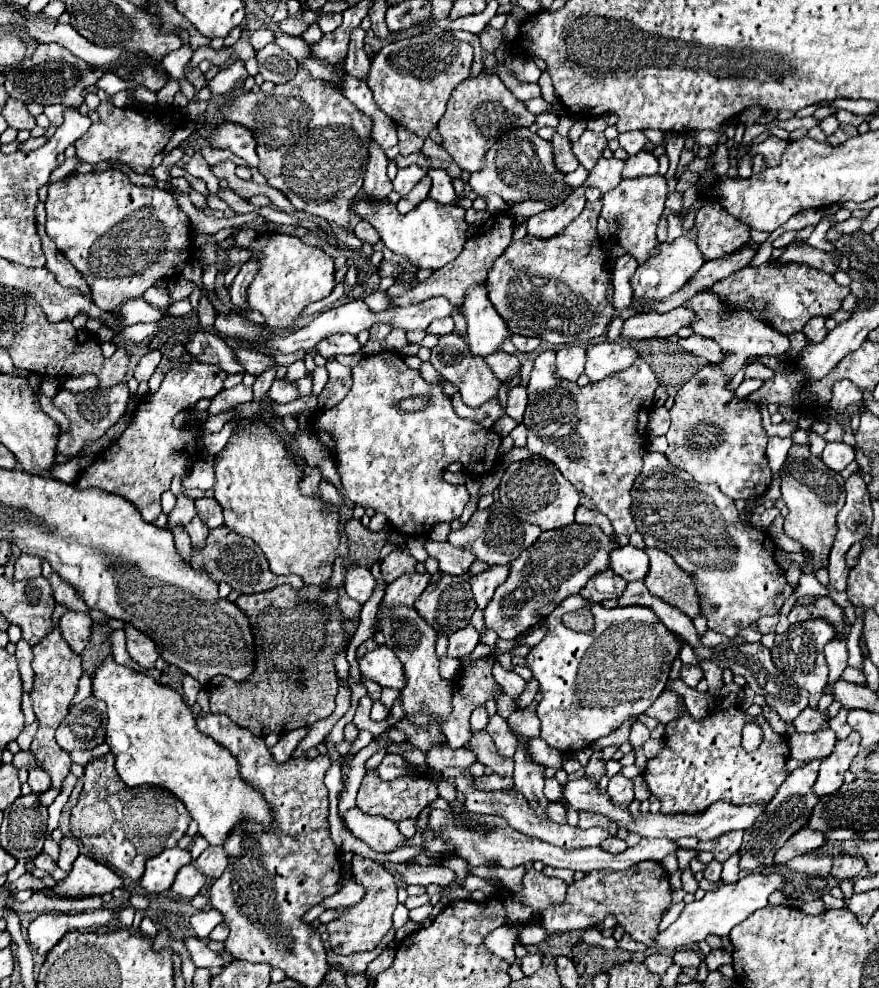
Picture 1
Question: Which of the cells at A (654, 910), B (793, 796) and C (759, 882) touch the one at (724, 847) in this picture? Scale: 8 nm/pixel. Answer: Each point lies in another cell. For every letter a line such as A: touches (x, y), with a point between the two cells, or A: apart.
A: apart
B: touches (741, 842)
C: apart

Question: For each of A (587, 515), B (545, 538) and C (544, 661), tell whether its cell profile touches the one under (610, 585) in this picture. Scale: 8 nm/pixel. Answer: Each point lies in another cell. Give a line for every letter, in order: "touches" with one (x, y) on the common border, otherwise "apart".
A: apart
B: touches (590, 577)
C: touches (588, 599)

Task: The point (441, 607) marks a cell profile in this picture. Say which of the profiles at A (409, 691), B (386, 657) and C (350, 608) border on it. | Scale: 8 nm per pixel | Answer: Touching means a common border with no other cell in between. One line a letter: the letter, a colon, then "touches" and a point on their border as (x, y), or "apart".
A: touches (425, 619)
B: apart
C: apart

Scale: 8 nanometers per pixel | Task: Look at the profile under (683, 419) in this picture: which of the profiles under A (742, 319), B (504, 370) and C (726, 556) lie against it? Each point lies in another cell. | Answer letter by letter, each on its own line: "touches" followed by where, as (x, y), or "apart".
A: touches (723, 370)
B: apart
C: touches (695, 479)

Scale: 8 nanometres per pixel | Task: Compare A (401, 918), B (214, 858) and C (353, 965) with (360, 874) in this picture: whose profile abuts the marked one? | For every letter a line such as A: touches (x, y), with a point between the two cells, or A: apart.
A: touches (392, 914)
B: apart
C: touches (363, 951)

